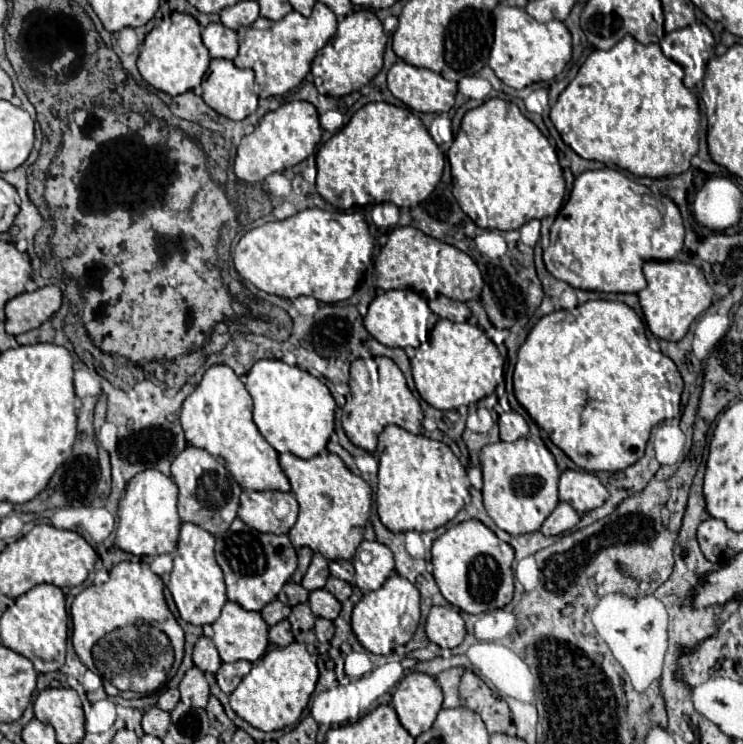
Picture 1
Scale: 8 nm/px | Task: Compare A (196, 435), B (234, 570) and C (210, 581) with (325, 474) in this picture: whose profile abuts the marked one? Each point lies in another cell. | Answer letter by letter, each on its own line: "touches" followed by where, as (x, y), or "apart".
A: touches (284, 473)
B: touches (291, 542)
C: apart

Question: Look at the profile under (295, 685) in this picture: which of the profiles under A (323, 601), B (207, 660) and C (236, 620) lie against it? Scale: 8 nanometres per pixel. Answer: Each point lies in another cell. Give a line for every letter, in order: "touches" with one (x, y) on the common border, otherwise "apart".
A: apart
B: apart
C: touches (262, 655)

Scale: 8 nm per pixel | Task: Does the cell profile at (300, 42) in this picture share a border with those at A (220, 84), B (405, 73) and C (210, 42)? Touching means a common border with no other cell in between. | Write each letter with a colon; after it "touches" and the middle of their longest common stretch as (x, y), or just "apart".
A: touches (254, 76)
B: apart
C: touches (238, 45)

